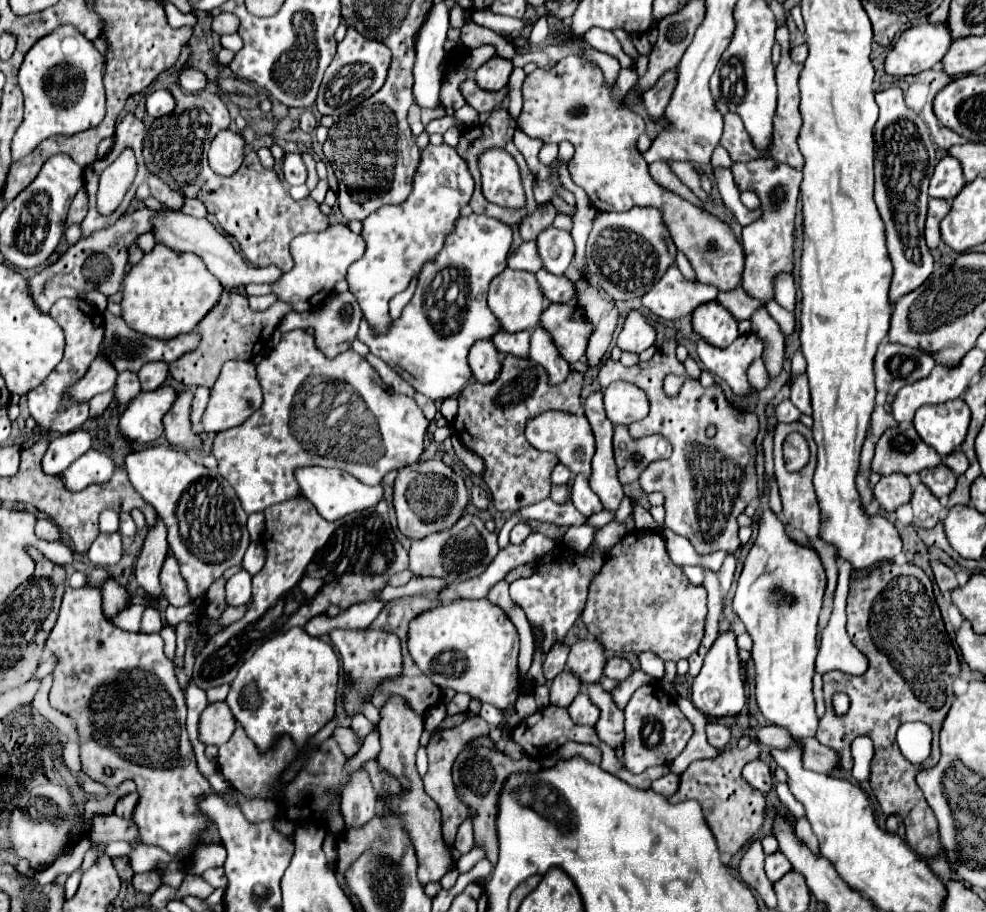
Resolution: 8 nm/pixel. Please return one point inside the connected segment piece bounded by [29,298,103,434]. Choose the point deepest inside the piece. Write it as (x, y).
(83, 325)

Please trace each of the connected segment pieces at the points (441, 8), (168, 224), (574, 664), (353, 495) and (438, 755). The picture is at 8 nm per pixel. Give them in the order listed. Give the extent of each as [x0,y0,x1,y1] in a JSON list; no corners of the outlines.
[[413,2,449,108],[153,212,281,288],[567,640,605,686],[295,466,383,520],[423,716,489,846]]

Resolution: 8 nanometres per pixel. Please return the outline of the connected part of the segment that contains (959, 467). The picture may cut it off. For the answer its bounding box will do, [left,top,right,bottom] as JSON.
[945,450,969,476]

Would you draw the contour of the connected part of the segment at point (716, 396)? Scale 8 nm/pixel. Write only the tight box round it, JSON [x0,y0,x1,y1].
[599,340,759,556]

